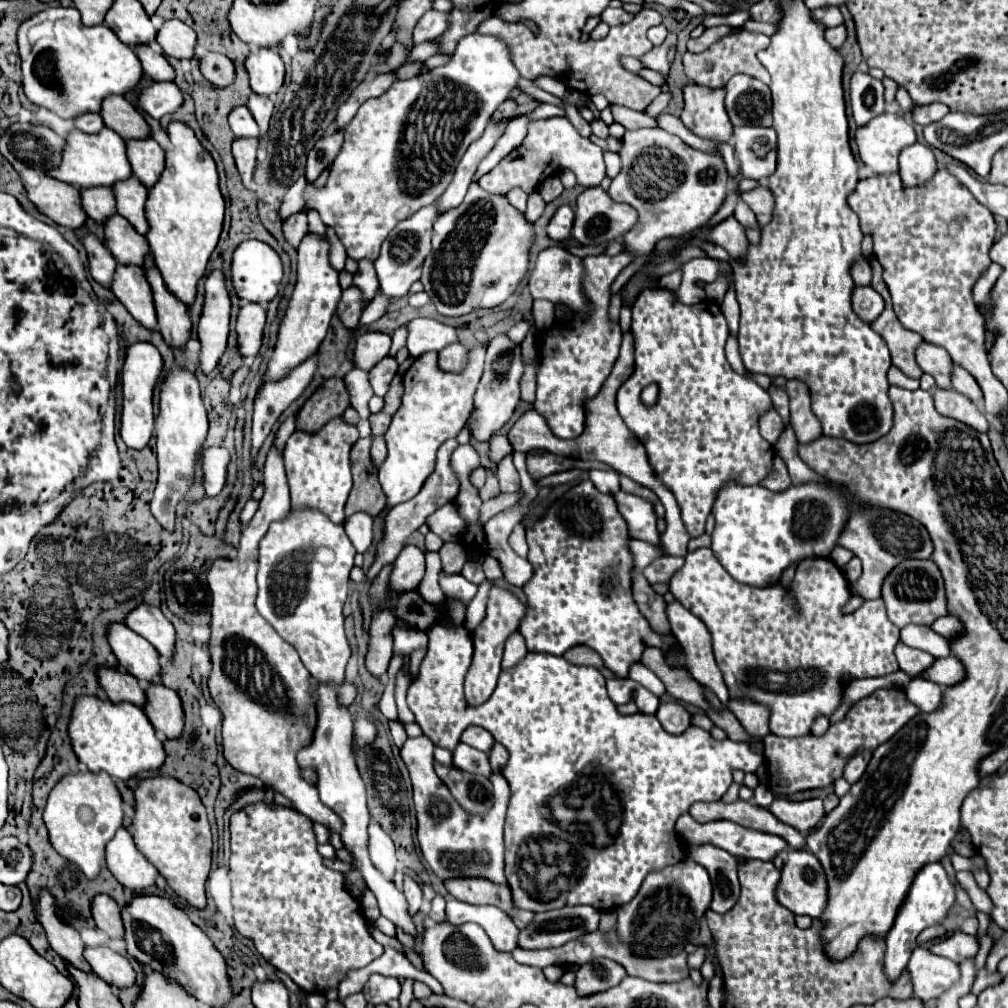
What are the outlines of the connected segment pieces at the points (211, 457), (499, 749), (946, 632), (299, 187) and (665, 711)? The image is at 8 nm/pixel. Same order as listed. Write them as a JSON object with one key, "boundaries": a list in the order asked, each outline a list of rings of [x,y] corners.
{"boundaries":[[[[210,447],[202,453],[200,461],[204,469],[204,487],[208,497],[220,495],[220,491],[226,485],[228,479],[228,465],[230,465],[230,453],[224,447]]],[[[496,743],[496,745],[492,747],[488,759],[490,759],[492,771],[494,771],[494,773],[500,773],[500,771],[506,767],[506,763],[508,763],[508,749],[504,749],[500,743]]],[[[940,617],[932,623],[932,629],[940,635],[944,635],[946,639],[950,639],[952,635],[956,635],[960,631],[960,621],[956,617]]],[[[302,175],[302,177],[288,189],[288,193],[286,193],[286,197],[284,197],[284,203],[282,203],[282,209],[280,209],[280,211],[282,211],[282,213],[280,213],[282,219],[286,219],[286,217],[292,215],[292,213],[302,211],[306,187],[308,187],[308,181],[306,181],[306,177]]],[[[666,701],[666,703],[660,703],[660,707],[658,707],[658,721],[670,733],[678,735],[678,733],[686,731],[686,727],[690,725],[690,719],[692,719],[690,713],[676,701]]]]}

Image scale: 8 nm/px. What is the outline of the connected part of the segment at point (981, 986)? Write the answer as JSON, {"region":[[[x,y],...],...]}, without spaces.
{"region":[[[982,969],[982,971],[978,973],[978,977],[976,977],[974,985],[972,985],[972,993],[974,993],[974,995],[978,995],[978,993],[980,993],[980,991],[984,991],[986,987],[990,987],[990,985],[996,985],[1000,979],[1002,979],[1002,977],[1000,977],[998,973],[992,973],[992,975],[988,975],[988,973],[986,973],[986,969]]]}

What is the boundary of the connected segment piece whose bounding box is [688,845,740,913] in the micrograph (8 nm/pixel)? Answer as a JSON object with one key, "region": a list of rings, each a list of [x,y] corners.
{"region":[[[698,845],[688,855],[710,873],[714,885],[710,909],[716,913],[726,913],[728,909],[732,909],[736,905],[736,899],[740,897],[736,859],[730,853],[716,849],[714,845]]]}

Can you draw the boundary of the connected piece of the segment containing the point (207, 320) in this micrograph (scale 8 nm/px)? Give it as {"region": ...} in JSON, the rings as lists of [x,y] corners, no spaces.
{"region":[[[220,265],[206,279],[206,301],[204,301],[204,311],[198,323],[198,337],[202,343],[200,369],[204,373],[214,371],[216,363],[220,361],[226,349],[230,307],[232,307],[232,301],[228,293],[228,281]]]}

